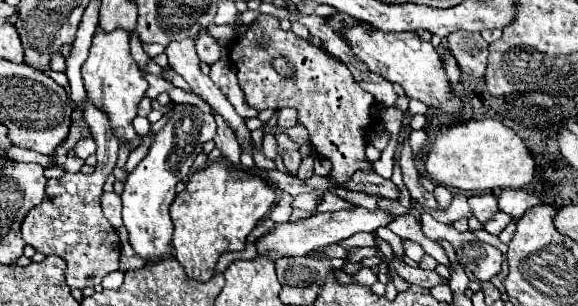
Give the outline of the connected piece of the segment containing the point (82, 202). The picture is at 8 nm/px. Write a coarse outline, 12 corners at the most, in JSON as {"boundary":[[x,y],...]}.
{"boundary":[[86,101],[92,175],[48,179],[22,239],[66,261],[70,289],[100,285],[120,263],[100,207],[118,157],[106,113]]}

